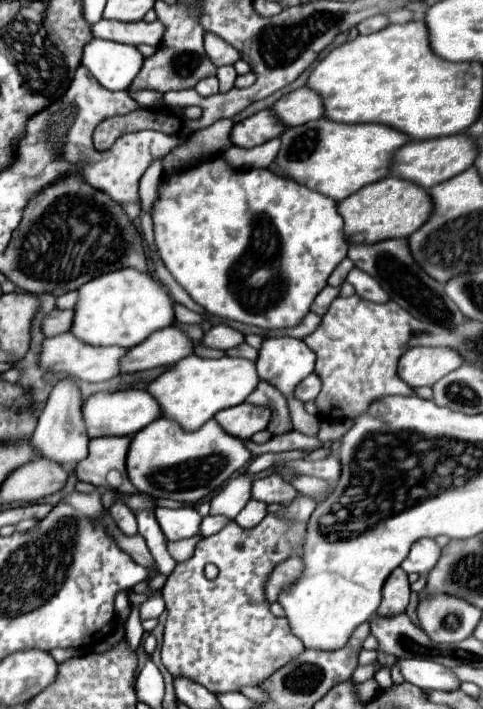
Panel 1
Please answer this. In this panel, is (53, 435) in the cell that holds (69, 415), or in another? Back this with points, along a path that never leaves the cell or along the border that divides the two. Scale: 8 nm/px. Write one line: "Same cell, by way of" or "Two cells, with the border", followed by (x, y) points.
Same cell, by way of (64, 425)

